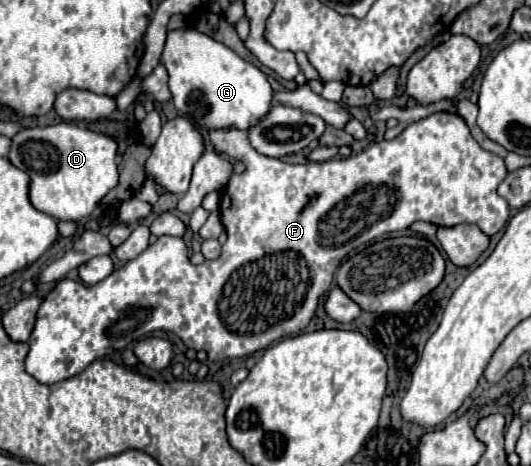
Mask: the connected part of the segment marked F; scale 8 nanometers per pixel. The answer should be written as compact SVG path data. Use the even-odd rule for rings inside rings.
M437 112L437 114L431 114L419 122L413 122L409 124L397 138L393 138L391 142L383 140L383 142L375 142L371 144L365 152L359 152L359 154L351 154L347 158L331 158L327 162L309 162L309 164L289 164L289 162L283 162L279 158L269 158L269 156L263 156L259 152L253 150L253 146L249 144L247 136L243 132L209 132L209 138L213 142L213 148L215 150L221 150L223 154L227 154L229 158L233 160L239 160L245 164L245 172L237 174L233 172L221 192L221 222L229 234L227 242L223 244L223 250L221 250L221 256L215 258L215 260L205 260L203 264L199 266L193 266L187 258L187 248L183 244L181 238L175 238L175 236L161 236L155 244L151 244L145 252L141 252L135 260L129 260L125 266L121 266L119 270L115 270L111 276L107 276L107 280L95 284L95 286L85 286L81 282L75 282L75 280L61 280L57 282L57 286L47 294L47 298L43 300L39 312L37 312L37 322L35 322L35 328L33 328L33 334L29 338L29 344L31 344L31 350L27 354L27 360L25 360L25 366L27 366L27 372L39 380L41 384L55 384L55 382L61 382L61 380L67 380L71 376L77 376L79 372L83 372L93 360L97 358L103 358L107 354L111 354L113 350L121 350L125 348L131 340L139 340L143 336L147 336L149 332L175 332L183 344L187 348L195 348L195 350L205 350L209 360L211 362L219 362L219 360L225 360L225 358L243 358L243 356L249 356L257 350L263 350L267 346L271 346L273 342L285 338L285 336L291 336L291 334L299 334L307 328L307 324L311 322L317 306L319 306L319 298L329 292L329 286L333 282L333 274L337 270L337 266L341 264L341 260L353 252L357 246L377 238L377 236L383 236L387 232L399 232L399 230L407 230L413 222L417 220L423 220L423 222L431 222L435 226L457 226L457 224L463 224L463 222L469 222L469 224L477 224L487 236L493 236L497 234L509 220L511 216L511 210L507 206L507 202L497 194L497 186L503 182L503 178L507 176L507 168L505 168L505 162L501 156L493 154L493 152L487 152L483 150L475 140L473 136L469 134L469 128L465 124L465 120L459 116L459 114L453 114L453 112Z

